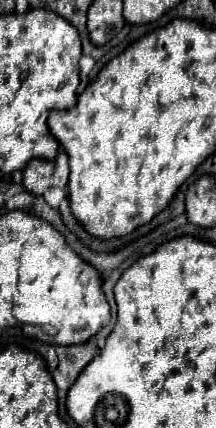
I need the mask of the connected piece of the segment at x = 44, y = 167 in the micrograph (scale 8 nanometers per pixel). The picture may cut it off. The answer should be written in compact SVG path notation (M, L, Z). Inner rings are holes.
M60 152L50 162L38 160L38 158L32 160L22 172L22 176L24 176L22 184L30 194L42 196L44 190L48 190L48 188L54 188L54 186L66 188L68 174L70 174L68 156L66 156L66 152Z

